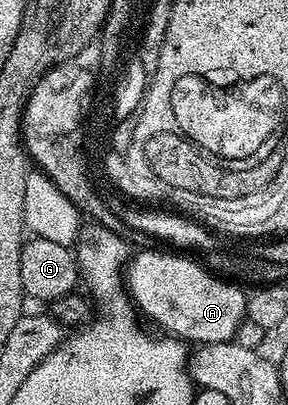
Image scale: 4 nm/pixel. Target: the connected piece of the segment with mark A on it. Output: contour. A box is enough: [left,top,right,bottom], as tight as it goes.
[124,249,246,345]

